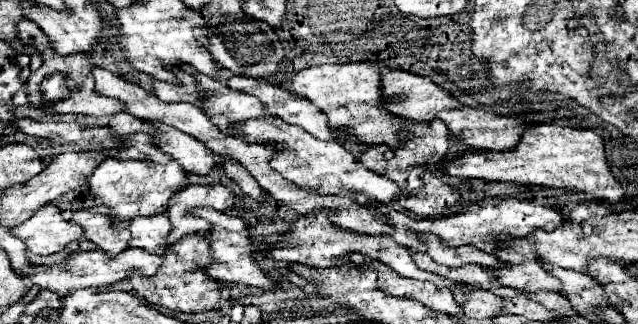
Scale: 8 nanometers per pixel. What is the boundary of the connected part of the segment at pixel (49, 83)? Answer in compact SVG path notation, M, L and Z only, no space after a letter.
M55 74L43 80L43 96L47 98L47 102L55 102L61 100L69 94L69 88L65 86L65 76L63 74Z

